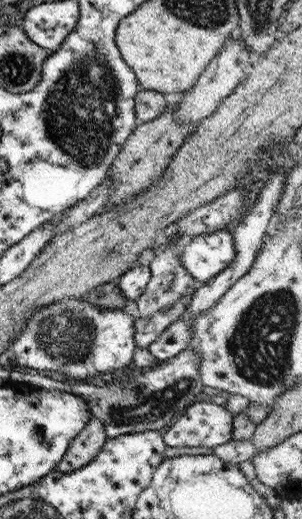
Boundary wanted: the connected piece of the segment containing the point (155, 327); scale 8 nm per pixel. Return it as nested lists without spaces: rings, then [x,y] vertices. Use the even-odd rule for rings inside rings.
[[[194,292],[182,296],[178,302],[174,302],[165,311],[157,311],[151,317],[145,317],[145,319],[140,317],[133,320],[135,347],[147,349],[148,344],[152,343],[165,327],[182,315],[182,312],[187,308],[187,303],[192,299],[192,295]]]

